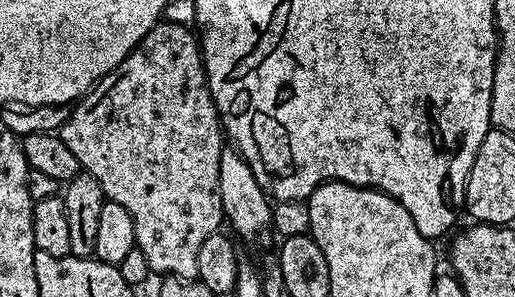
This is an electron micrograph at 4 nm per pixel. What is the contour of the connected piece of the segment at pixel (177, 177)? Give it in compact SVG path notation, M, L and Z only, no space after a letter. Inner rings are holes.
M166 19L159 20L141 39L141 43L136 49L116 69L105 74L84 97L79 98L77 104L67 114L67 122L57 132L59 138L65 143L65 147L69 147L69 151L73 151L73 155L77 155L80 170L84 174L91 174L93 179L97 179L97 182L100 183L106 200L121 203L121 207L125 207L125 211L129 211L129 215L133 215L135 244L145 255L145 259L149 259L152 274L184 277L187 281L196 280L198 278L198 251L205 243L205 239L220 232L225 221L217 183L217 167L221 163L221 151L225 148L225 134L219 120L215 100L207 86L207 72L203 66L203 51L198 36L186 24Z

